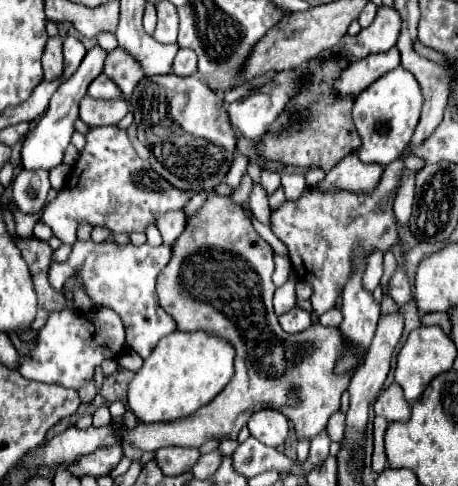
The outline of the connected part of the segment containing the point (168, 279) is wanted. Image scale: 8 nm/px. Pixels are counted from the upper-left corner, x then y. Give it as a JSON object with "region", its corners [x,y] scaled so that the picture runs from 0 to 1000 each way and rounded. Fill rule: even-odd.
{"region":[[[463,399],[450,412],[450,420],[432,432],[432,440],[406,457],[402,477],[376,506],[376,531],[345,568],[341,605],[345,605],[345,626],[380,654],[380,663],[389,667],[389,679],[402,679],[402,683],[445,679],[463,691],[498,700],[511,712],[515,737],[511,737],[511,774],[507,774],[502,790],[480,807],[480,815],[472,815],[472,823],[463,823],[459,831],[437,840],[428,852],[393,860],[384,868],[349,868],[349,872],[310,872],[306,868],[284,885],[262,868],[240,868],[218,881],[197,877],[188,885],[179,885],[170,877],[153,877],[135,893],[122,893],[118,901],[100,905],[92,918],[70,922],[39,951],[39,959],[52,959],[61,967],[83,967],[83,963],[118,967],[131,955],[157,955],[170,938],[201,934],[231,918],[249,918],[253,909],[262,909],[262,914],[279,909],[301,926],[332,930],[332,926],[345,926],[358,918],[437,922],[454,905],[515,905],[520,889],[537,877],[550,848],[559,848],[568,840],[598,840],[598,844],[616,848],[642,872],[651,905],[664,905],[664,901],[681,905],[686,897],[694,897],[712,881],[716,860],[729,848],[738,848],[742,815],[760,798],[760,786],[764,786],[764,770],[755,770],[755,774],[729,770],[729,749],[734,749],[742,724],[755,716],[755,708],[751,708],[738,675],[707,675],[703,667],[677,671],[659,687],[624,687],[611,675],[607,654],[594,638],[594,605],[603,597],[594,584],[594,560],[598,560],[594,506],[576,490],[563,486],[546,449],[533,440],[533,432],[524,424],[511,424],[498,407]]]}

